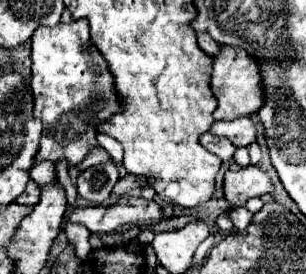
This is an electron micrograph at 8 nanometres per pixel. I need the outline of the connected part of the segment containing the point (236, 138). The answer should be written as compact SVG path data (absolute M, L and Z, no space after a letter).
M239 117L231 121L215 121L209 129L219 137L227 137L233 145L249 145L255 141L255 123L251 117Z

